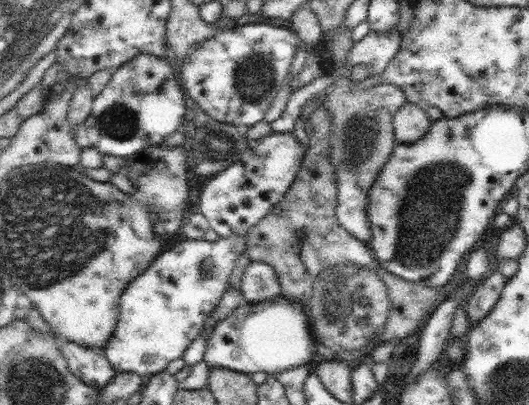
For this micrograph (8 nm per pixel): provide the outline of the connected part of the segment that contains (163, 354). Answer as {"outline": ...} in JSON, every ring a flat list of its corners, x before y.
{"outline":[[246,236,220,237,216,241,187,239,176,243,173,248,160,253,142,272,130,282,120,295,117,325,107,341,103,354,107,356,116,372,133,372,148,379,162,372,169,362,183,357,190,343,203,332,205,322,213,314,222,295,228,290,228,281,238,257,245,251]]}

